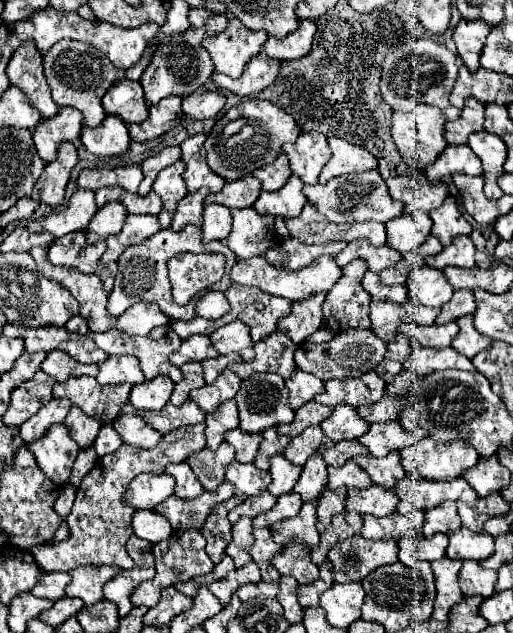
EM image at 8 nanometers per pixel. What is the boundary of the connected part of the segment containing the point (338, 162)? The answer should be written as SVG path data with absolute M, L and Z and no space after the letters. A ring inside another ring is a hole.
M331 136L329 138L329 148L333 152L333 156L321 170L321 176L319 176L321 184L325 184L327 180L337 178L337 176L377 168L377 158L369 150L365 150L363 146L357 146L357 144L351 144L347 140Z

